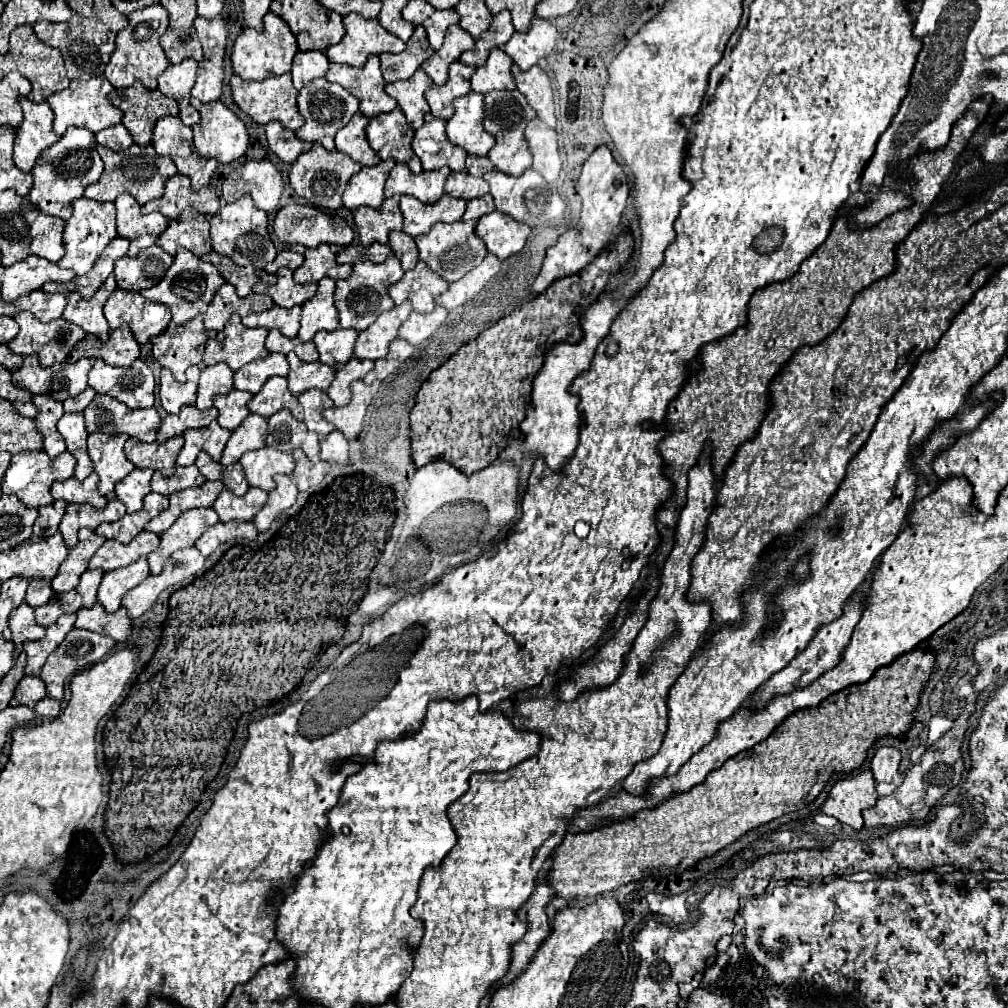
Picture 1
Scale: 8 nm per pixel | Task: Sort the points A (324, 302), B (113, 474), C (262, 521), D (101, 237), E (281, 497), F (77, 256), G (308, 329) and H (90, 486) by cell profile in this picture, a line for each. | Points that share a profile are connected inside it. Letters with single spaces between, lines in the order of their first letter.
A G
B
C E
D F
H

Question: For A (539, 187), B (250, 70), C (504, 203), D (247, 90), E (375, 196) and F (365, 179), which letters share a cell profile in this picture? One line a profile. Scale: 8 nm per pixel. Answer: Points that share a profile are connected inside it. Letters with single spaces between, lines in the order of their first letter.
A C
B
D
E F

